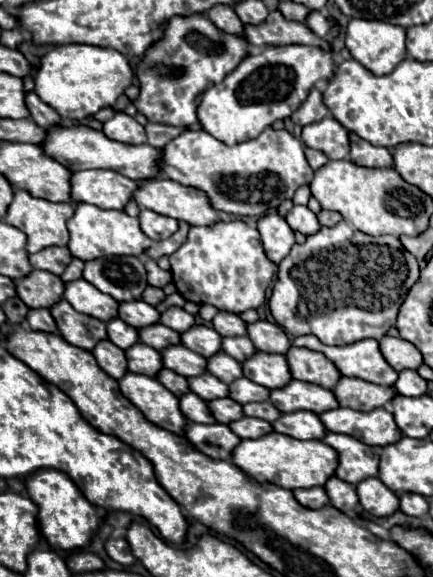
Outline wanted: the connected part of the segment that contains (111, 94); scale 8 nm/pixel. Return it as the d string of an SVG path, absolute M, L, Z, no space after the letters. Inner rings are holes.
M58 45L42 57L42 65L34 77L36 95L56 109L62 119L82 121L104 107L112 107L116 99L132 85L134 71L130 61L114 51L94 45Z

